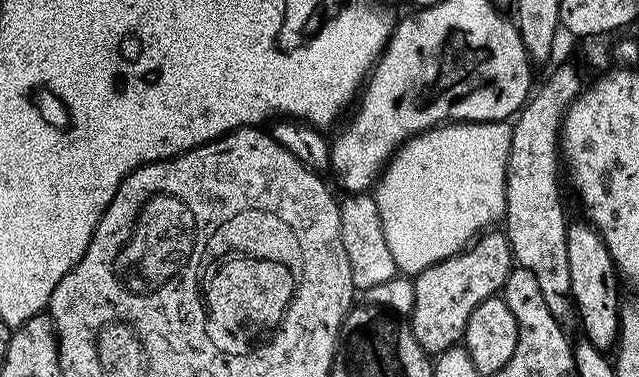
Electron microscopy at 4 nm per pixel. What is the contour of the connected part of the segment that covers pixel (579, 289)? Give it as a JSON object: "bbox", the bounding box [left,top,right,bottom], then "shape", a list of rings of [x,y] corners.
{"bbox":[566,220,622,351],"shape":[[[587,220],[569,221],[566,232],[566,260],[570,267],[570,290],[575,315],[580,318],[584,329],[583,337],[594,348],[611,351],[619,336],[619,316],[622,305],[620,298],[621,279],[600,231]]]}

